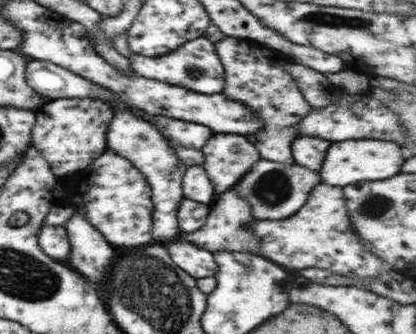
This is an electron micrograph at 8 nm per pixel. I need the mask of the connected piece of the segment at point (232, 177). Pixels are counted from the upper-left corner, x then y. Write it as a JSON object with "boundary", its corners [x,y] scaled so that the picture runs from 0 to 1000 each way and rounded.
{"boundary":[[[514,401],[486,443],[490,503],[519,575],[563,563],[625,467],[615,437],[591,407]]]}

